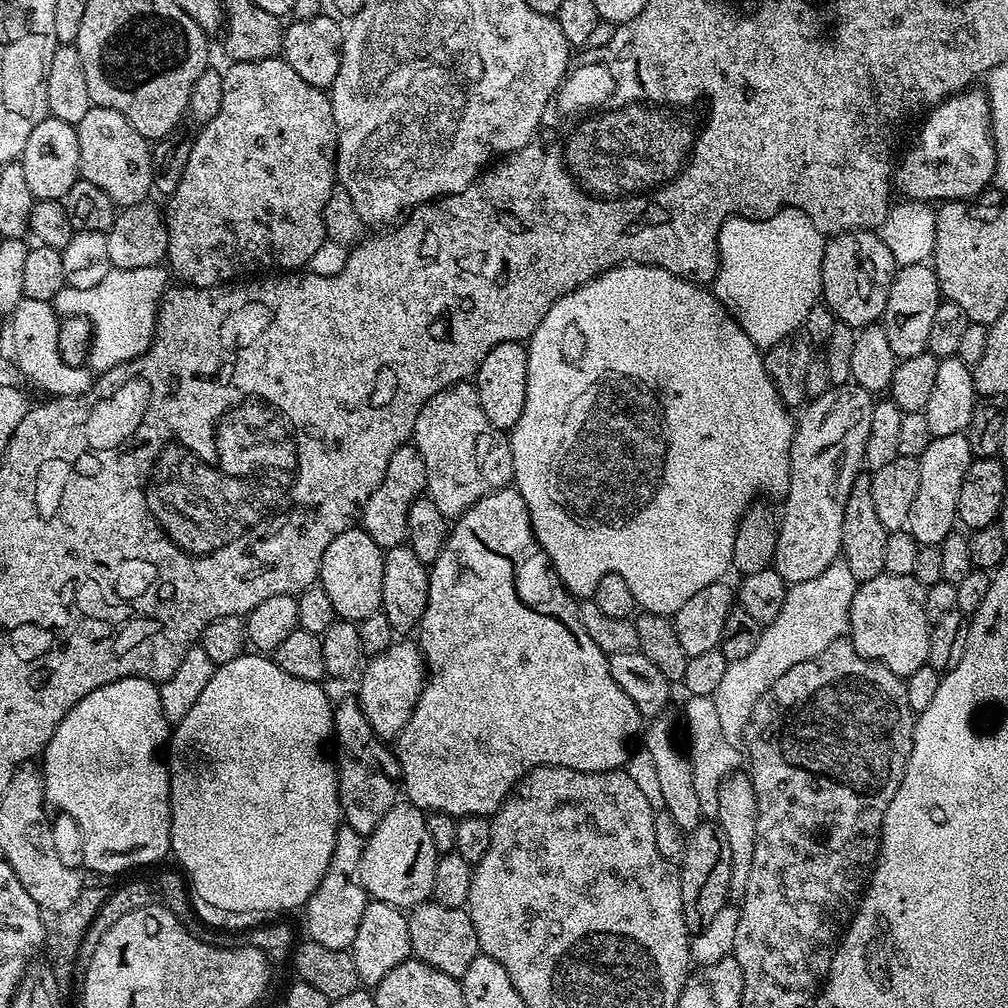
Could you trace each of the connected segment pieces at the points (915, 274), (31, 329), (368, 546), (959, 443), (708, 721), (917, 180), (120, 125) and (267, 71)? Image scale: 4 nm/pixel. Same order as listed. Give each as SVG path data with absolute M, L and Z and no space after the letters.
M927 263L897 267L896 276L890 286L890 298L886 298L882 327L886 330L890 347L900 360L914 358L926 351L930 326L934 323L934 310L938 310L941 299L935 268Z
M24 297L8 318L10 323L10 338L12 340L12 359L16 363L17 371L24 375L38 387L48 392L47 395L64 399L66 397L80 397L88 393L96 381L95 373L87 366L71 367L62 360L58 346L58 314L49 301Z
M360 526L346 529L334 538L334 542L330 542L330 546L326 546L318 584L326 590L326 594L330 594L330 602L334 602L339 619L359 622L381 611L384 553L385 549L379 548L374 538L370 538L370 534L366 534Z
M964 432L933 436L930 446L918 458L918 498L910 506L907 532L922 546L939 546L957 527L958 493L962 490L962 478L974 459L970 442Z
M688 696L684 714L688 728L688 757L694 774L694 790L697 791L701 813L708 818L715 817L718 806L718 790L739 764L742 764L741 749L726 742L722 733L721 715L711 696Z
M965 90L948 97L923 117L924 125L920 128L916 145L905 154L904 161L901 164L899 161L894 168L894 188L901 197L925 202L970 200L979 196L993 183L996 150L992 136L989 98L983 91L972 91L976 90Z
M92 107L76 125L78 154L80 155L80 179L94 182L121 209L145 203L152 187L152 150L150 141L118 110Z
M282 58L271 60L237 60L223 69L222 110L217 116L197 131L196 141L190 150L190 162L182 170L182 182L178 190L167 197L166 223L168 225L167 263L172 263L171 271L181 276L185 285L193 288L215 288L224 286L233 279L235 272L244 272L247 268L276 268L272 270L300 270L314 257L314 252L326 241L324 234L324 211L330 194L337 183L336 175L336 123L332 113L332 101L327 91L310 86Z

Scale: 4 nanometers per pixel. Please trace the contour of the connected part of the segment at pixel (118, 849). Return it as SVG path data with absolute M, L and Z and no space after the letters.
M141 676L122 678L118 682L110 682L106 686L98 686L82 702L78 702L58 722L50 742L42 753L42 771L44 774L44 799L53 809L65 812L76 823L80 831L80 852L84 855L84 864L92 872L124 872L127 868L140 868L143 864L156 864L165 855L169 855L172 846L172 801L168 795L168 769L163 763L156 761L156 751L169 739L170 725L162 714L159 687L153 681Z

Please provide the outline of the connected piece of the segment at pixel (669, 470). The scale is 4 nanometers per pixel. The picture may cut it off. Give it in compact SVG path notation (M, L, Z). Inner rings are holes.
M622 264L622 265L619 265L619 266L617 266L617 267L614 267L614 268L612 268L612 269L611 269L611 270L609 270L609 271L608 271L608 272L603 272L603 274L601 274L601 275L600 275L600 276L597 276L597 277L596 277L596 279L594 279L594 280L591 280L591 281L590 281L590 283L588 283L588 284L584 284L584 285L583 285L583 286L581 286L581 288L576 288L576 289L574 289L574 291L572 291L572 292L568 292L568 293L566 293L566 294L565 294L565 296L563 296L563 297L562 297L562 298L558 298L558 299L557 299L557 300L555 300L555 302L554 302L554 303L553 303L553 304L552 304L552 305L551 305L551 306L550 306L550 310L549 310L549 311L548 311L548 313L547 313L547 314L546 314L546 318L542 318L542 322L538 322L538 326L537 326L537 327L536 327L536 329L535 329L535 330L534 330L534 334L533 334L533 335L532 335L532 336L531 336L531 337L530 337L530 339L529 339L529 340L528 340L528 341L527 341L527 344L526 344L526 347L527 347L527 349L528 349L528 381L527 381L527 382L526 382L526 406L525 406L525 407L524 407L524 409L523 409L523 410L522 410L522 418L518 418L518 422L517 422L517 423L516 423L516 425L515 425L515 426L514 426L514 427L512 427L512 429L511 429L511 430L510 430L510 443L511 443L511 445L512 445L512 479L513 479L513 481L514 481L514 487L515 487L515 489L516 489L516 491L518 491L518 492L520 492L520 493L521 493L521 494L522 494L522 498L523 498L523 499L524 499L524 501L525 501L525 502L526 502L526 506L527 506L527 507L528 507L528 513L529 513L529 514L530 514L530 518L531 518L531 519L532 519L532 529L533 529L533 530L534 530L534 534L535 534L535 535L536 535L536 540L537 540L537 542L538 542L538 543L540 543L540 548L541 548L541 549L542 549L542 550L543 550L543 551L544 551L544 552L545 552L545 553L546 553L546 554L547 554L547 555L548 555L548 560L549 560L549 561L550 561L550 562L551 562L551 564L552 564L552 570L553 570L553 572L555 572L555 573L556 573L556 575L557 575L557 576L559 576L559 577L560 577L560 583L561 583L561 584L563 584L563 585L564 585L564 587L565 587L565 589L567 589L567 591L568 591L568 592L569 592L569 593L571 593L571 595L572 595L572 596L573 596L573 597L576 597L576 598L591 598L591 596L593 596L593 594L595 594L595 593L596 593L596 587L597 587L597 586L598 586L598 582L602 582L602 578L603 578L603 577L604 577L604 576L605 576L605 575L606 575L606 574L610 574L610 573L611 573L611 572L613 572L613 573L614 573L614 574L618 574L618 575L619 575L619 576L621 576L621 577L622 577L622 578L623 578L623 580L624 580L624 581L625 581L625 582L626 582L626 586L630 586L630 594L634 594L634 598L635 598L635 599L636 599L636 602L637 602L637 605L639 605L639 607L640 607L640 608L641 608L641 609L643 609L643 611L645 611L645 612L653 612L653 613L654 613L654 614L658 614L658 615L659 615L659 616L666 616L666 617L671 617L671 616L672 616L672 615L673 615L673 614L674 614L674 613L676 613L676 611L677 611L677 610L679 610L679 609L680 609L680 607L681 607L681 606L682 606L682 602L686 602L686 601L688 601L688 599L689 599L689 598L691 598L691 597L692 597L692 595L693 595L693 594L694 594L694 593L696 593L696 592L697 592L697 591L698 591L698 590L702 590L702 586L710 586L710 585L711 585L711 584L713 584L713 582L715 582L715 580L718 580L718 579L721 579L721 577L723 577L723 576L724 576L724 575L725 575L725 574L724 574L724 573L723 573L723 572L724 572L724 571L726 571L726 570L727 570L727 571L729 571L729 568L730 568L730 561L731 561L731 558L732 558L732 547L733 547L733 546L734 546L734 534L735 534L735 533L736 533L736 527L737 527L737 526L738 526L738 522L739 522L739 521L740 521L740 520L741 520L741 518L743 518L743 516L744 516L744 511L745 511L745 510L746 510L746 509L748 509L748 506L749 506L749 504L751 504L751 503L753 503L753 501L755 501L755 500L756 500L756 499L757 499L757 497L759 497L759 496L756 496L756 495L758 495L758 494L759 494L759 492L780 492L780 493L779 493L779 494L784 494L784 493L787 493L787 491L788 491L788 475L789 475L789 474L790 474L790 446L791 446L791 445L792 445L792 439L793 439L793 438L794 438L794 434L795 434L795 433L796 433L796 425L795 425L795 423L794 423L794 416L793 416L793 413L792 413L792 412L791 412L791 411L790 411L790 409L789 409L789 408L788 408L788 407L787 407L787 406L786 406L786 405L785 405L785 404L784 404L784 403L783 403L783 402L782 402L782 398L778 398L778 390L777 390L777 389L776 389L776 387L775 387L775 386L774 386L774 382L770 382L770 374L766 374L766 366L765 366L765 365L764 365L764 358L763 358L763 355L762 355L762 352L761 352L761 349L759 349L759 348L757 348L757 347L756 347L756 343L754 343L754 342L753 342L753 341L752 341L752 339L750 339L750 337L748 337L748 335L747 335L747 334L746 334L746 330L742 330L742 326L738 326L738 322L737 322L737 321L736 321L736 320L735 320L735 318L734 318L734 317L732 317L732 315L731 315L731 314L729 314L729 312L727 312L727 311L726 311L726 309L725 309L725 308L724 308L724 307L723 307L723 306L722 306L722 305L721 305L721 303L720 303L720 301L719 301L719 300L717 300L717 299L716 299L716 297L715 297L715 295L713 295L713 293L712 293L712 292L711 292L711 291L709 291L709 289L708 289L708 288L707 288L707 287L704 287L704 286L701 286L701 285L699 285L699 284L693 284L693 283L692 283L692 281L691 281L691 280L683 280L683 278L681 278L681 277L680 277L680 276L675 276L675 275L674 275L674 274L670 274L670 273L669 273L669 272L667 272L667 271L666 271L666 269L665 269L665 268L657 268L657 267L656 267L656 265L655 265L655 264Z

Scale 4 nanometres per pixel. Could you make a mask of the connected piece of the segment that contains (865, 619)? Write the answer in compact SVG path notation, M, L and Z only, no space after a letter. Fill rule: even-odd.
M885 572L883 576L863 581L854 594L854 602L850 602L850 614L848 615L850 639L854 650L858 650L862 658L886 666L895 676L906 678L914 674L914 670L918 670L928 662L930 650L932 630L927 618L926 600L925 585L919 584L912 576Z

